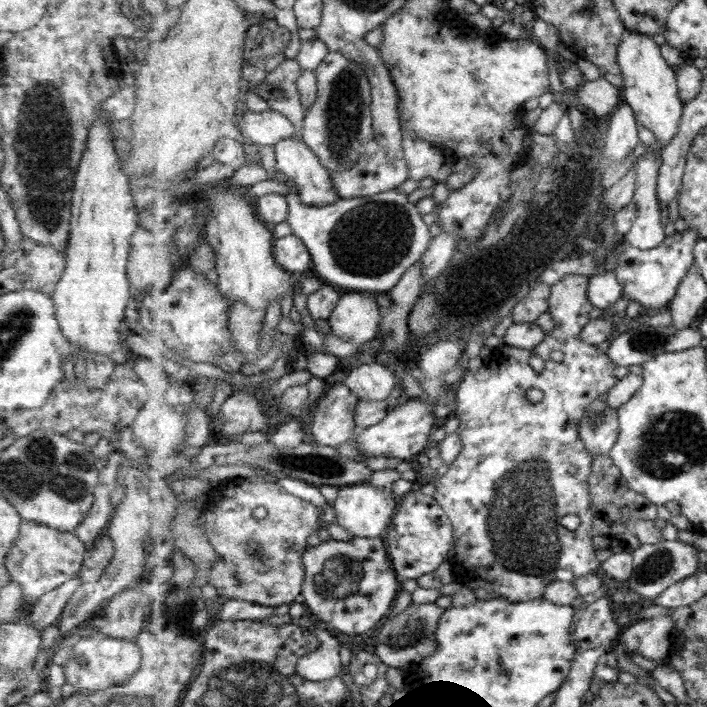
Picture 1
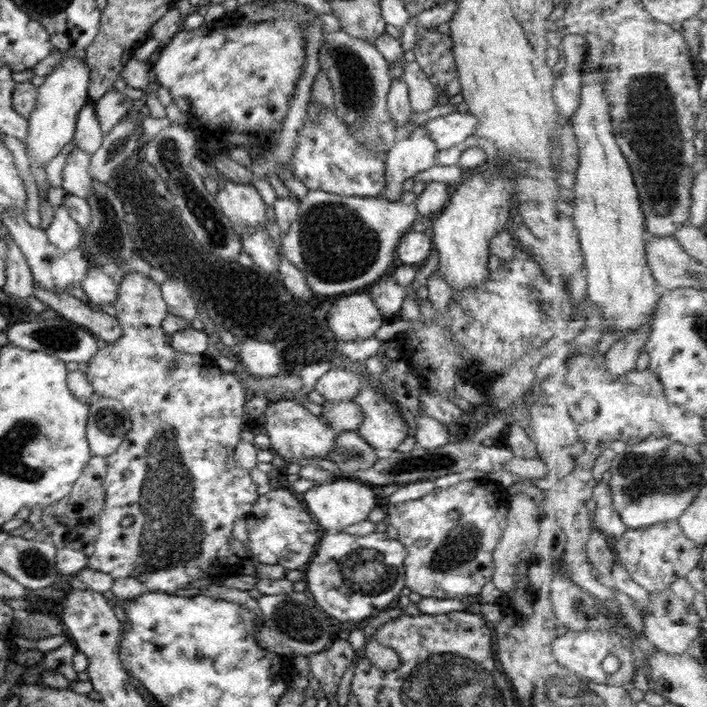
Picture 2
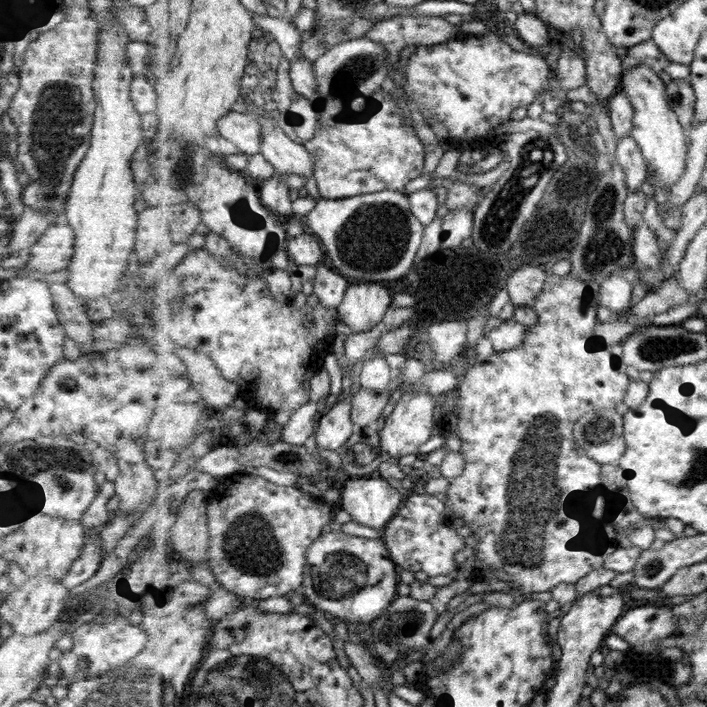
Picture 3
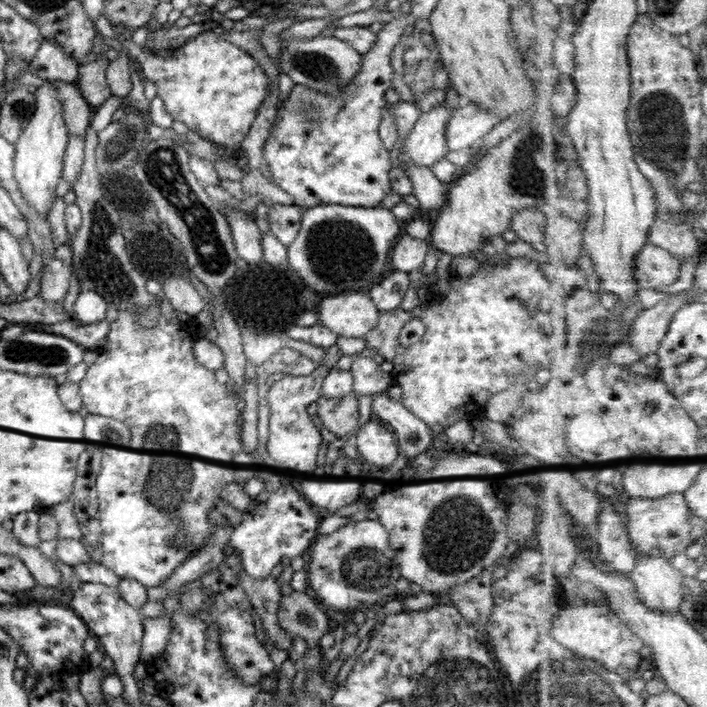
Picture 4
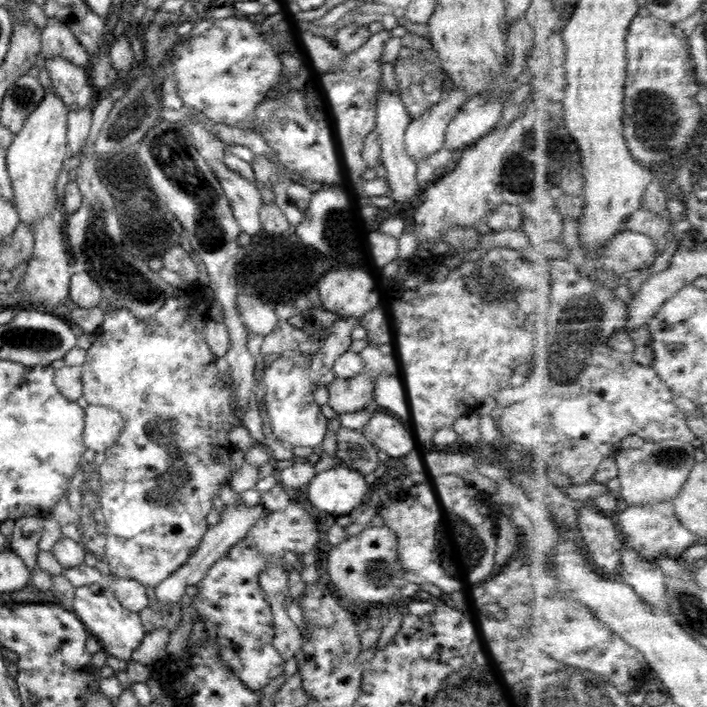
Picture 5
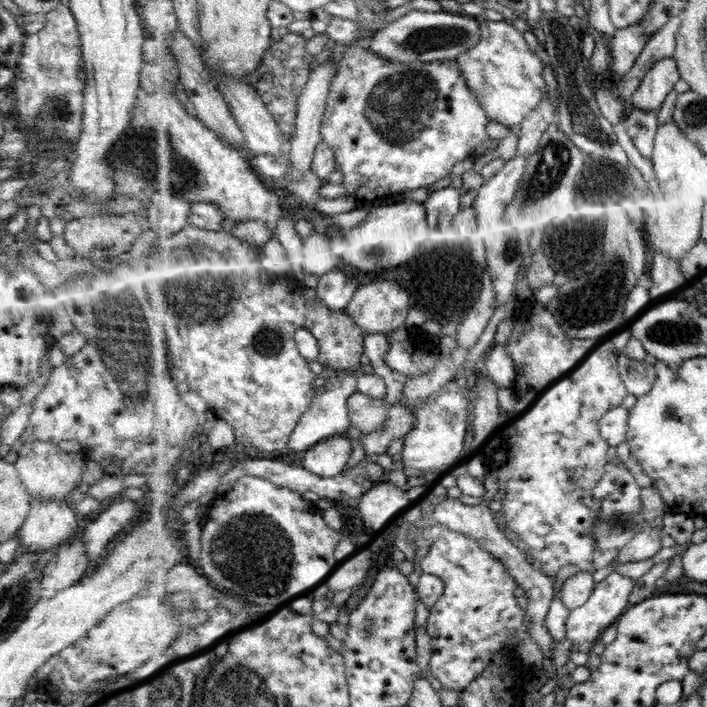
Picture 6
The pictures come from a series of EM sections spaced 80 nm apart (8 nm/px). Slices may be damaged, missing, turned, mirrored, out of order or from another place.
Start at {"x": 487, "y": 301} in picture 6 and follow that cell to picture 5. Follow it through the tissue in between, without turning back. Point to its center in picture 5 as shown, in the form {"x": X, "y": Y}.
{"x": 260, "y": 320}

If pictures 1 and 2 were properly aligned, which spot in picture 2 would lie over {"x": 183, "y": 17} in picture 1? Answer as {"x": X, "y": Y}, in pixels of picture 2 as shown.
{"x": 515, "y": 22}

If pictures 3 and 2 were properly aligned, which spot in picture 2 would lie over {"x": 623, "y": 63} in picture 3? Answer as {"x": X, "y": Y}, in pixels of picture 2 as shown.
{"x": 81, "y": 68}

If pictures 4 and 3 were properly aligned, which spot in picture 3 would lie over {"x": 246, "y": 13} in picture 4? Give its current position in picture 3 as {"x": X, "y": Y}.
{"x": 443, "y": 6}

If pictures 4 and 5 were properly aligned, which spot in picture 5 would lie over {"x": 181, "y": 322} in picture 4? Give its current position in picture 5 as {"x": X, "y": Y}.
{"x": 184, "y": 301}

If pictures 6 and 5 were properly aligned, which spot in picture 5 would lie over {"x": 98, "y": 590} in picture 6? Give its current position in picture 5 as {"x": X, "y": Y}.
{"x": 594, "y": 584}

